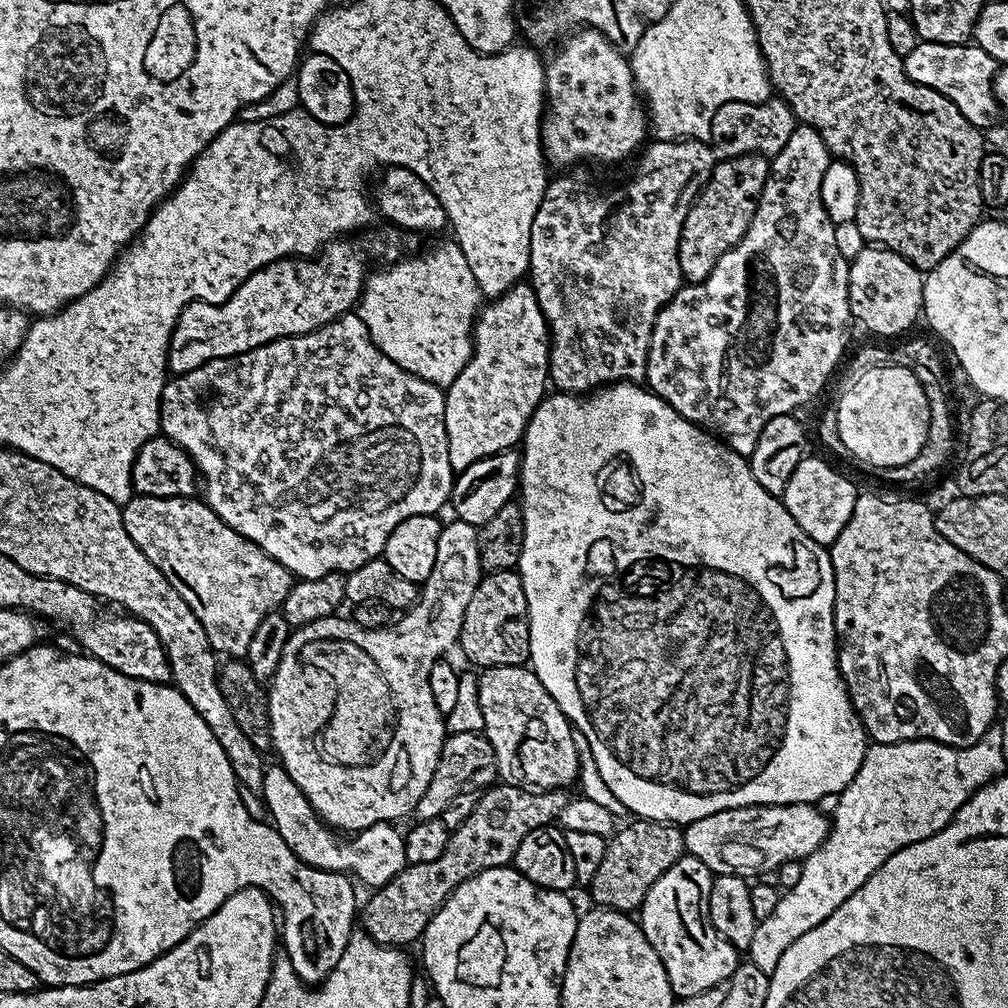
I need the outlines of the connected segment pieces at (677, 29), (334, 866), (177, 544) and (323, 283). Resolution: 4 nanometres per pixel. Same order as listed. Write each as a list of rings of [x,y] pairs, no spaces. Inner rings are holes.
[[[745,4],[740,8],[674,8],[666,10],[666,14],[657,24],[650,24],[645,27],[638,46],[630,53],[632,66],[632,77],[636,80],[637,87],[646,101],[646,112],[650,117],[650,128],[657,140],[682,140],[691,138],[694,140],[707,141],[712,134],[712,119],[714,114],[726,102],[750,102],[760,104],[769,99],[770,85],[768,83],[768,69],[764,66],[764,56],[760,53],[760,47],[756,41],[756,31],[752,25],[752,19]]]
[[[269,763],[264,769],[262,778],[262,803],[268,812],[276,832],[289,846],[293,857],[312,868],[324,869],[327,872],[353,874],[371,889],[378,889],[390,883],[408,865],[404,835],[393,823],[384,821],[355,833],[348,840],[339,840],[333,829],[324,823],[312,809],[312,803],[302,794],[298,782],[290,778],[288,771],[279,763]]]
[[[133,495],[122,508],[126,534],[134,538],[138,550],[166,574],[170,586],[182,594],[186,606],[202,622],[212,651],[228,658],[244,658],[248,655],[250,638],[258,630],[258,622],[283,605],[294,585],[292,573],[279,564],[266,550],[250,542],[238,530],[226,526],[222,518],[203,499],[191,496],[141,496]]]
[[[337,238],[328,241],[315,253],[313,260],[305,258],[285,258],[275,260],[265,268],[259,268],[254,274],[226,298],[221,304],[211,304],[195,300],[182,310],[178,322],[172,331],[172,342],[168,345],[169,373],[189,372],[202,366],[207,360],[217,360],[227,356],[237,356],[254,350],[266,342],[280,340],[284,336],[305,336],[307,332],[318,330],[341,316],[351,313],[357,307],[370,275],[368,268],[368,248],[360,240]]]

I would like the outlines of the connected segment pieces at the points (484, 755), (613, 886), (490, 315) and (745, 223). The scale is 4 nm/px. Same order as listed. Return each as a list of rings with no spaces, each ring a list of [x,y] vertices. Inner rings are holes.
[[[453,732],[444,741],[444,748],[441,750],[436,761],[434,778],[428,780],[426,794],[420,797],[420,801],[414,805],[414,816],[416,820],[429,820],[435,816],[440,817],[442,810],[446,810],[446,805],[458,794],[476,792],[477,790],[487,790],[497,783],[498,773],[496,770],[496,755],[490,746],[488,737],[479,732]]]
[[[639,818],[631,821],[619,829],[608,840],[606,858],[598,868],[598,874],[592,879],[590,891],[597,905],[601,908],[613,908],[615,912],[625,914],[635,913],[644,904],[646,894],[658,878],[674,862],[685,855],[684,833],[677,825],[658,820],[642,820]]]
[[[518,283],[503,296],[497,296],[483,305],[474,328],[472,357],[466,362],[462,374],[454,378],[444,397],[444,425],[453,473],[458,474],[495,452],[515,449],[523,441],[532,411],[544,399],[544,387],[550,384],[548,356],[551,353],[548,322],[536,301],[536,291],[531,283]]]
[[[730,156],[721,159],[704,183],[704,189],[696,195],[695,202],[684,219],[678,242],[680,274],[685,281],[705,280],[714,270],[722,254],[736,245],[746,234],[756,213],[762,190],[766,186],[769,157]]]

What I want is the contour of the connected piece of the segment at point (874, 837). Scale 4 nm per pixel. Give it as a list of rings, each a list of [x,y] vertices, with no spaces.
[[[998,726],[989,727],[988,733],[983,736],[976,744],[972,744],[968,748],[951,748],[949,744],[942,744],[938,740],[900,740],[896,744],[885,744],[883,742],[872,742],[865,747],[864,761],[862,766],[858,770],[858,774],[847,787],[843,789],[837,800],[835,801],[836,808],[834,814],[832,813],[832,819],[830,822],[831,828],[829,829],[828,837],[825,840],[822,847],[814,852],[814,854],[807,857],[802,864],[802,872],[800,880],[794,887],[787,889],[780,897],[778,907],[774,914],[770,914],[770,917],[759,921],[754,932],[753,941],[748,949],[749,961],[758,966],[763,973],[769,976],[777,968],[778,962],[785,951],[802,936],[802,934],[808,933],[814,928],[814,926],[820,925],[826,918],[830,916],[846,900],[850,898],[859,890],[866,881],[880,869],[885,861],[889,857],[893,856],[898,849],[906,847],[908,844],[914,842],[924,841],[928,837],[932,837],[934,834],[938,834],[946,825],[950,824],[954,817],[956,817],[956,811],[965,804],[978,791],[979,788],[983,788],[985,784],[991,784],[997,776],[1001,775],[1005,771],[1006,762],[1002,758],[1002,730]]]

